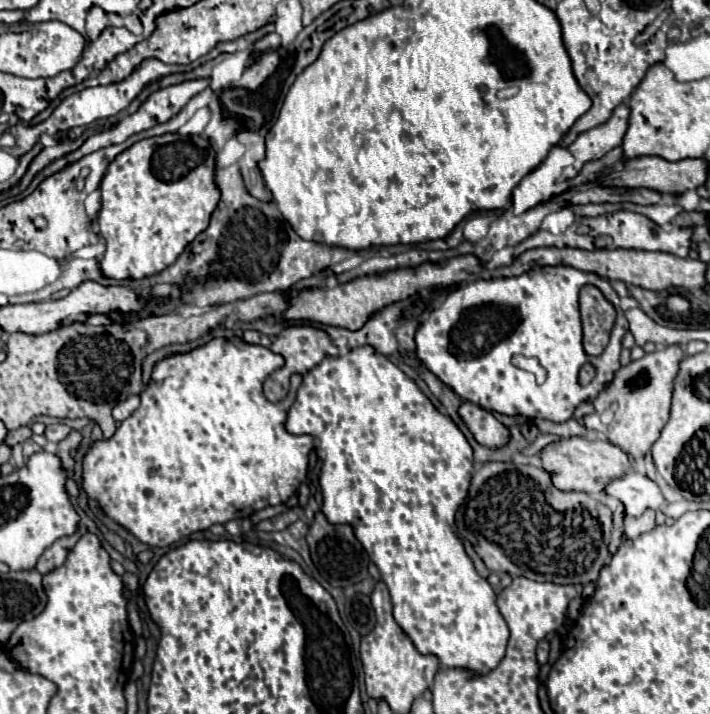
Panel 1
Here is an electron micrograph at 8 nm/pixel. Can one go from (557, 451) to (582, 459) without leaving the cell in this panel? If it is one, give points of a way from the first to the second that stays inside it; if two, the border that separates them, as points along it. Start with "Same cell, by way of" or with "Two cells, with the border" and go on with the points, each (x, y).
Same cell, by way of (575, 454)

